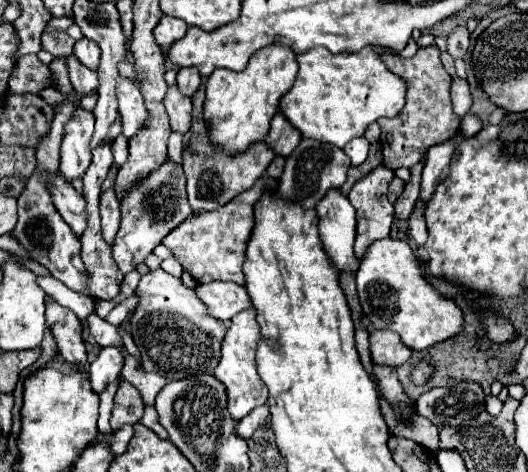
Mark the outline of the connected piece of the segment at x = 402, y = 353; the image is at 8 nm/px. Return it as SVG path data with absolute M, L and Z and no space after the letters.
M373 330L371 338L371 358L375 364L387 364L393 368L399 368L411 358L411 350L401 344L399 336L391 330Z

